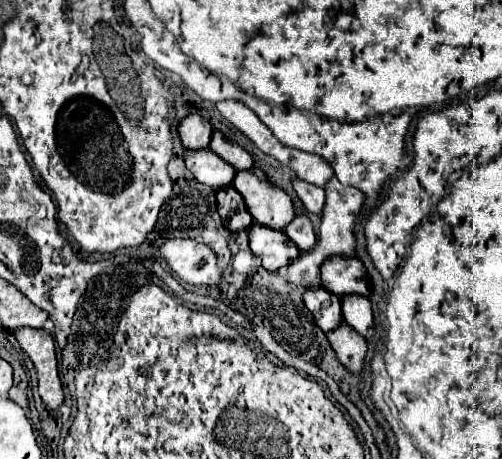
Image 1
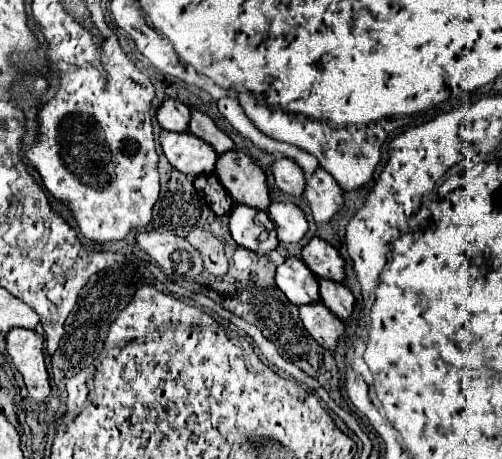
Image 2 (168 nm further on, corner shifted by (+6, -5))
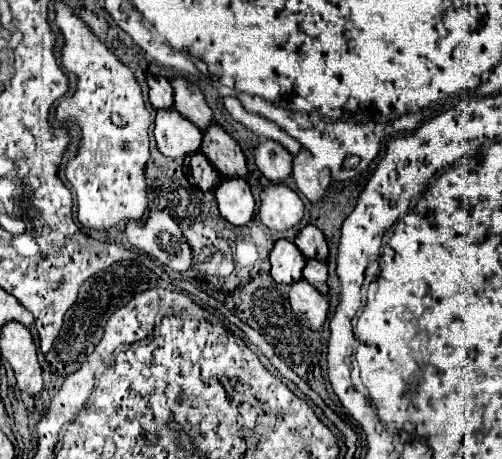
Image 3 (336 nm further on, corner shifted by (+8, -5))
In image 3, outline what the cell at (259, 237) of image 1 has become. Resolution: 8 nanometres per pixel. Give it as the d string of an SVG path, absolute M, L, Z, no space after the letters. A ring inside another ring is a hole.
M221 179L213 189L221 215L233 225L247 225L253 217L255 201L245 179Z

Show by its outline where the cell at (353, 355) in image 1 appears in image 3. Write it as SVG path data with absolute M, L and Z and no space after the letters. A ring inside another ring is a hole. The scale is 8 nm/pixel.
M305 279L291 285L289 299L293 299L293 311L301 315L299 321L305 323L309 329L319 331L327 319L327 311L329 311L327 299Z

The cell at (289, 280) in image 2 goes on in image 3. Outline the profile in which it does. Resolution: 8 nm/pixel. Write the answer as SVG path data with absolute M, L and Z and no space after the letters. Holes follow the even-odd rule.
M277 239L275 241L275 245L273 245L273 249L271 249L271 275L273 275L273 279L277 281L277 283L295 283L295 281L299 281L303 275L301 275L301 271L303 271L303 267L305 267L305 263L307 263L307 259L305 259L305 255L295 247L295 243L291 243L291 241L287 241L287 239Z

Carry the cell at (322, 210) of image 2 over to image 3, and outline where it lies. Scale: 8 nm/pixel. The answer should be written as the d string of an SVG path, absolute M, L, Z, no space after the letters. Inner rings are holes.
M301 149L299 155L293 157L293 177L299 187L299 191L309 199L309 201L321 201L327 187L329 187L329 171L327 169L317 169L313 163L313 157L307 149Z

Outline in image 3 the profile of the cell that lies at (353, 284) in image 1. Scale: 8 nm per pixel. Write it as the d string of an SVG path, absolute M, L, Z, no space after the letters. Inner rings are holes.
M307 225L303 227L297 237L295 237L295 245L299 247L299 251L307 257L307 259L319 259L319 261L325 261L327 255L329 255L329 249L327 249L327 243L325 243L325 237L323 233L315 227L315 225Z

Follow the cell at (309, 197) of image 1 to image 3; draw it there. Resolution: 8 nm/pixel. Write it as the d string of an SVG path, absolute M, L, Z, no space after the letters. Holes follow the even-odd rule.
M261 141L255 149L255 165L257 169L271 179L273 183L285 181L287 175L291 175L291 153L287 153L287 149L283 149L279 143L275 141Z

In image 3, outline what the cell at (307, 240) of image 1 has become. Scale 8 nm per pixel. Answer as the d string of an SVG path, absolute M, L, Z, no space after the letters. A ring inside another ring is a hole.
M285 183L267 185L261 191L259 219L269 229L277 231L291 229L301 221L301 217L303 217L303 201Z

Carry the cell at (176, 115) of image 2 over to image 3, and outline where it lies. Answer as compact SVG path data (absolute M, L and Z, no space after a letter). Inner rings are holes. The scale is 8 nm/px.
M147 73L147 85L149 85L149 101L155 109L173 107L173 89L165 77Z

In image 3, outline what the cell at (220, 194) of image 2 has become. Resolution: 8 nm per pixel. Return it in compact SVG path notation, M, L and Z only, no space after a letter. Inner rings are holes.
M197 151L195 155L187 155L187 159L183 161L183 173L201 191L213 189L221 179L219 171L215 171L211 161L205 159L205 155L201 151Z

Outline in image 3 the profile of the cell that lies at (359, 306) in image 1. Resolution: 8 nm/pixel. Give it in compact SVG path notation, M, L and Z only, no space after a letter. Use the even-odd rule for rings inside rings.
M307 259L307 265L303 269L303 279L307 279L317 291L323 295L329 291L327 287L327 263L317 259Z

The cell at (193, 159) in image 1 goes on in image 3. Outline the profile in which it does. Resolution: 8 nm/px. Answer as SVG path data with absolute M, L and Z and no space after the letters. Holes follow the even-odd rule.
M173 107L157 109L153 135L159 151L171 159L183 159L185 155L199 151L203 139L199 127L179 115L179 111L175 111Z

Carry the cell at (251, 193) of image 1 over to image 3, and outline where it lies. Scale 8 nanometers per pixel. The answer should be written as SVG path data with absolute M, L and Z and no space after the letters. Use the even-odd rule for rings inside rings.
M211 123L211 127L203 133L201 151L207 155L207 159L223 177L247 179L249 169L245 163L245 155L241 147L223 131L221 125Z

